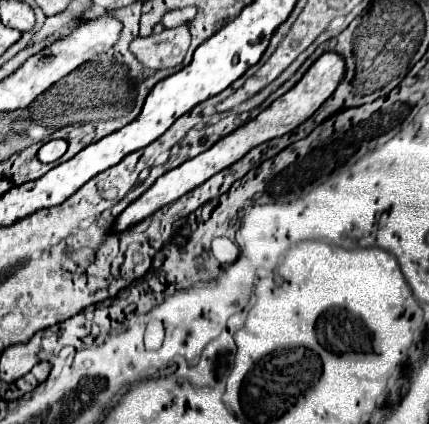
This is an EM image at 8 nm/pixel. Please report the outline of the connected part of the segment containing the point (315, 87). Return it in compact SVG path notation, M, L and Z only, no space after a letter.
M325 52L319 60L313 62L313 66L303 74L303 78L287 92L283 94L281 98L277 98L267 110L263 110L255 120L239 126L235 132L223 136L219 142L215 142L209 150L201 152L199 156L183 162L181 166L169 170L167 174L159 176L155 180L155 184L145 192L141 194L133 204L129 204L117 218L113 230L125 230L127 226L133 226L135 222L141 222L143 218L151 216L153 212L157 212L161 206L165 204L171 204L175 202L177 198L181 198L183 194L195 190L197 186L201 186L205 180L209 180L213 174L225 170L227 166L231 166L233 162L237 162L239 158L243 158L251 148L267 142L267 140L273 140L273 138L279 138L291 130L295 130L299 124L303 124L311 114L315 114L315 110L325 102L327 96L331 96L331 92L335 92L335 88L339 86L339 82L343 80L343 74L345 74L345 60L341 54L337 52Z

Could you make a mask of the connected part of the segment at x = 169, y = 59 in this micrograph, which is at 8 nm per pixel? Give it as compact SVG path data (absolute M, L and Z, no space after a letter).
M177 26L163 30L161 34L151 34L147 38L135 38L135 42L131 42L131 52L145 68L171 68L183 62L189 40L191 34L187 26Z

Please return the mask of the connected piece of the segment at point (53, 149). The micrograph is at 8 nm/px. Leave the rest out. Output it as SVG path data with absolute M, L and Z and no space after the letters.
M49 140L49 142L45 142L45 144L39 148L37 158L39 158L41 162L49 164L49 162L59 160L59 158L65 154L65 150L67 150L67 142L65 142L65 140Z

